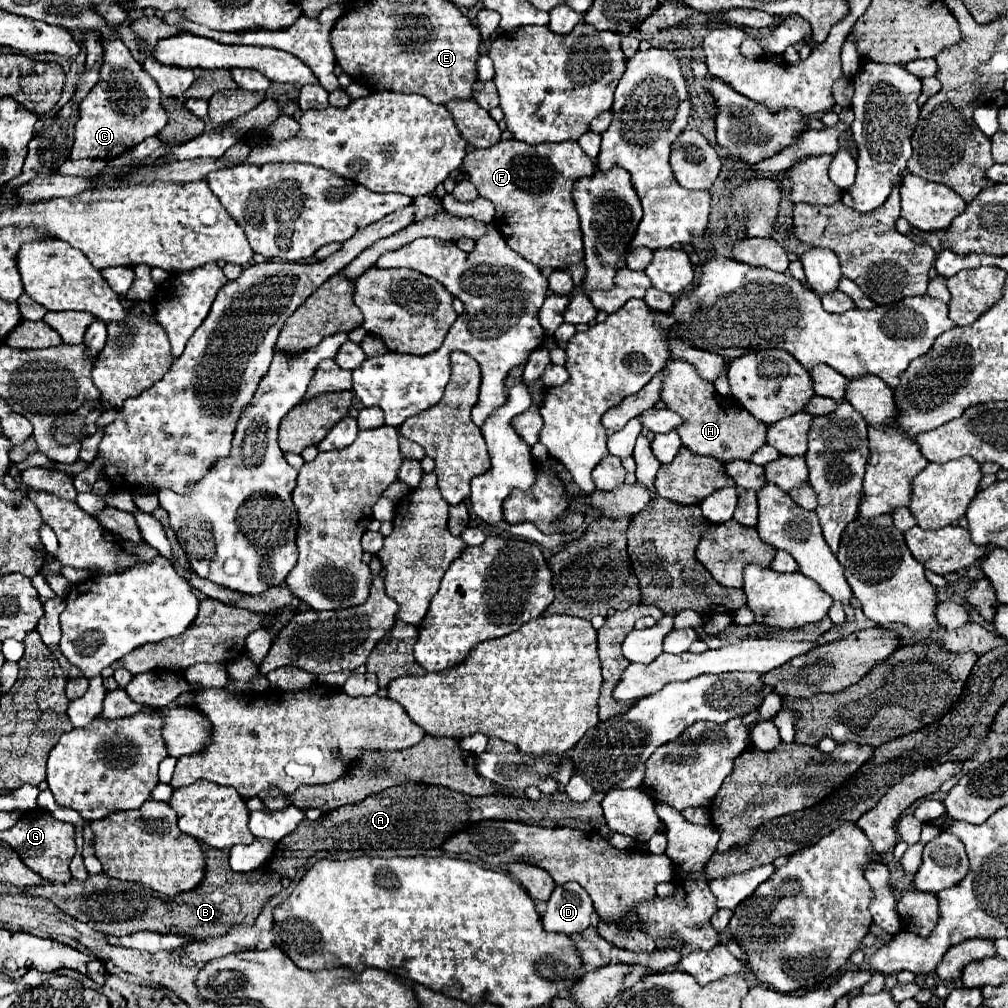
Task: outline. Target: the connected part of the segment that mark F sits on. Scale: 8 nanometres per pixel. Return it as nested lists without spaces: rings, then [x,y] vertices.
[[[501,141],[485,149],[473,149],[463,159],[463,169],[469,173],[471,183],[477,187],[479,195],[489,199],[495,205],[495,225],[503,233],[507,245],[523,255],[527,261],[535,263],[539,269],[553,267],[559,269],[567,263],[577,263],[583,259],[583,241],[579,229],[579,215],[571,197],[571,187],[575,179],[595,173],[593,161],[581,151],[577,141],[561,143],[541,143],[533,147],[531,153],[535,159],[525,159],[525,143]]]

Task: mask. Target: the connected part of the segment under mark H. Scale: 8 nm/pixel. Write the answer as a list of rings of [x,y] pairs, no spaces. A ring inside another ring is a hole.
[[[683,359],[667,361],[661,401],[667,409],[681,415],[683,423],[675,431],[679,433],[683,447],[691,449],[697,455],[709,455],[723,463],[733,459],[751,459],[753,453],[767,443],[765,423],[757,421],[733,397],[719,395],[713,383],[701,379],[699,371]]]

